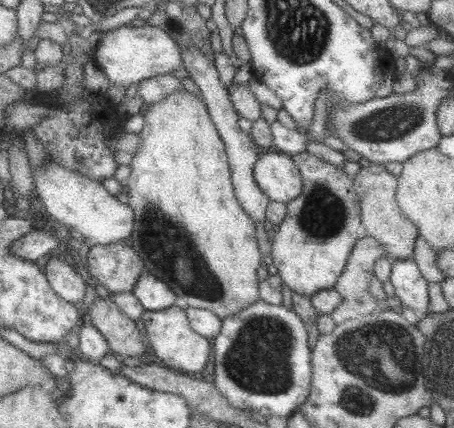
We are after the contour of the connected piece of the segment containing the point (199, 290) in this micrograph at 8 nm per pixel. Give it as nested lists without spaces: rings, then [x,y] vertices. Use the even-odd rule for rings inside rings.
[[[184,86],[172,92],[163,100],[146,104],[142,114],[145,126],[138,133],[140,145],[136,148],[132,161],[128,164],[131,168],[131,173],[127,178],[128,183],[126,183],[129,189],[128,204],[133,209],[133,215],[135,215],[135,226],[130,244],[134,250],[137,250],[137,254],[139,254],[141,261],[144,262],[146,270],[157,276],[162,282],[165,282],[176,296],[183,298],[187,302],[187,306],[212,310],[223,320],[230,314],[238,313],[241,309],[252,305],[253,302],[260,299],[260,283],[257,271],[263,264],[263,255],[259,250],[255,222],[247,215],[247,212],[243,211],[234,191],[226,146],[213,121],[210,119],[210,114],[204,101],[190,94]]]

